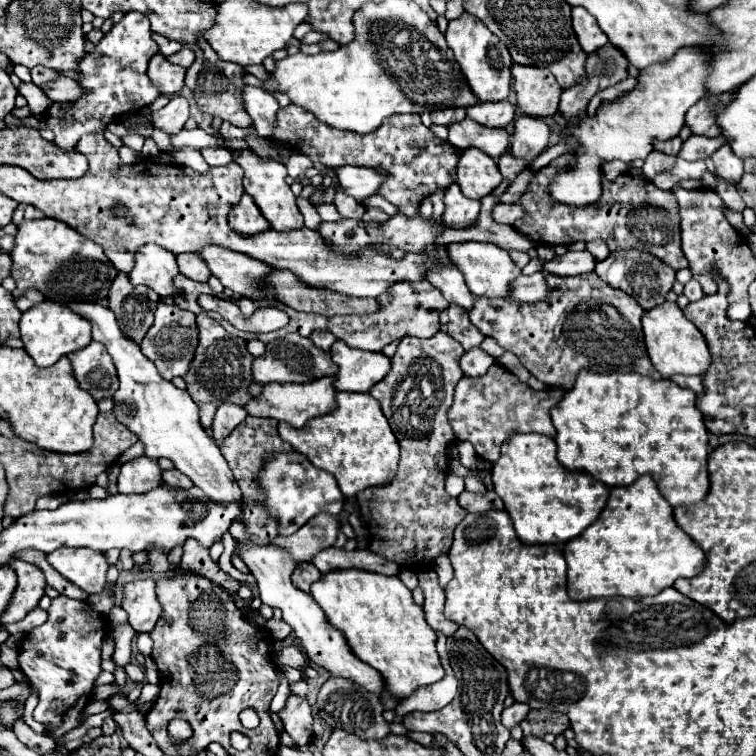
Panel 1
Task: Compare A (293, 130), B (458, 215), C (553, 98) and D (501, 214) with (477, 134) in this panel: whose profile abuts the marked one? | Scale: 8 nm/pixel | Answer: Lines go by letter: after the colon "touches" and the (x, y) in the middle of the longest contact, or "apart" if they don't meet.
A: touches (454, 145)
B: apart
C: apart
D: apart

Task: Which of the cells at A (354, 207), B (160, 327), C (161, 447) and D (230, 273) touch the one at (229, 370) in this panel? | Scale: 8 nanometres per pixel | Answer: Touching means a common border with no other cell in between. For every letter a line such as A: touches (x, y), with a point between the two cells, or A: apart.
A: apart
B: touches (195, 347)
C: touches (198, 408)
D: apart

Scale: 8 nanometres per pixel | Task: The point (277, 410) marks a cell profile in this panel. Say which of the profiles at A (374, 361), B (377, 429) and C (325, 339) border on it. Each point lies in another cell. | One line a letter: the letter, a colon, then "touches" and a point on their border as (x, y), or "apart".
A: touches (333, 385)
B: touches (314, 416)
C: apart

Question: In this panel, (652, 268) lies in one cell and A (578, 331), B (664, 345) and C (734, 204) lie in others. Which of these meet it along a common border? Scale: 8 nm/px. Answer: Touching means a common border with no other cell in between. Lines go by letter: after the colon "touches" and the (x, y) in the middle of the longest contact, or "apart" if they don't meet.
A: touches (621, 290)
B: touches (655, 306)
C: apart

